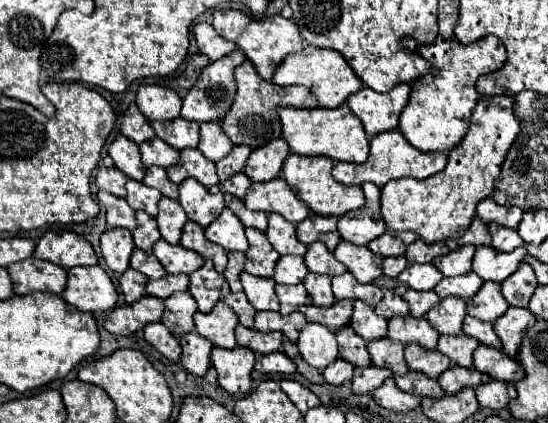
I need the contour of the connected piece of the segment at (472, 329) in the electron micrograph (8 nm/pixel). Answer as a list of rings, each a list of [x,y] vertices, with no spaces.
[[[466,317],[464,319],[464,327],[462,327],[462,333],[468,335],[468,337],[474,337],[476,341],[480,341],[482,345],[488,345],[488,347],[494,347],[494,349],[500,349],[500,339],[498,335],[494,333],[494,327],[492,323],[484,323],[480,319],[474,319],[474,317]]]

